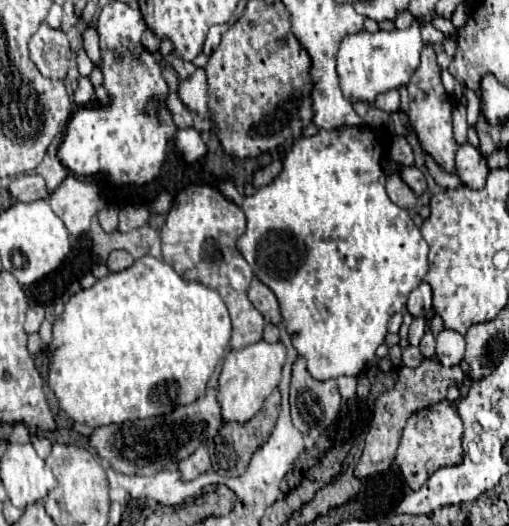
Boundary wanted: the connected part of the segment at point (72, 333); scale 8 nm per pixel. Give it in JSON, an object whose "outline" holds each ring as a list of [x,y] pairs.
{"outline":[[[144,256],[140,260],[136,260],[130,268],[116,272],[116,274],[108,274],[106,278],[96,280],[96,284],[92,288],[80,290],[78,294],[74,294],[66,306],[64,306],[64,314],[60,318],[56,318],[54,322],[54,344],[56,346],[50,354],[52,362],[50,362],[50,370],[48,370],[48,384],[54,390],[60,408],[78,424],[88,424],[92,428],[98,426],[106,426],[106,424],[124,424],[128,420],[138,420],[138,418],[150,418],[150,416],[162,416],[172,412],[176,406],[184,406],[184,404],[192,404],[194,400],[198,400],[200,396],[204,396],[206,392],[206,384],[208,378],[212,376],[218,360],[224,354],[226,344],[230,342],[230,316],[228,310],[222,302],[222,298],[218,296],[216,290],[200,284],[198,280],[184,280],[170,264],[156,260],[154,256]]]}

